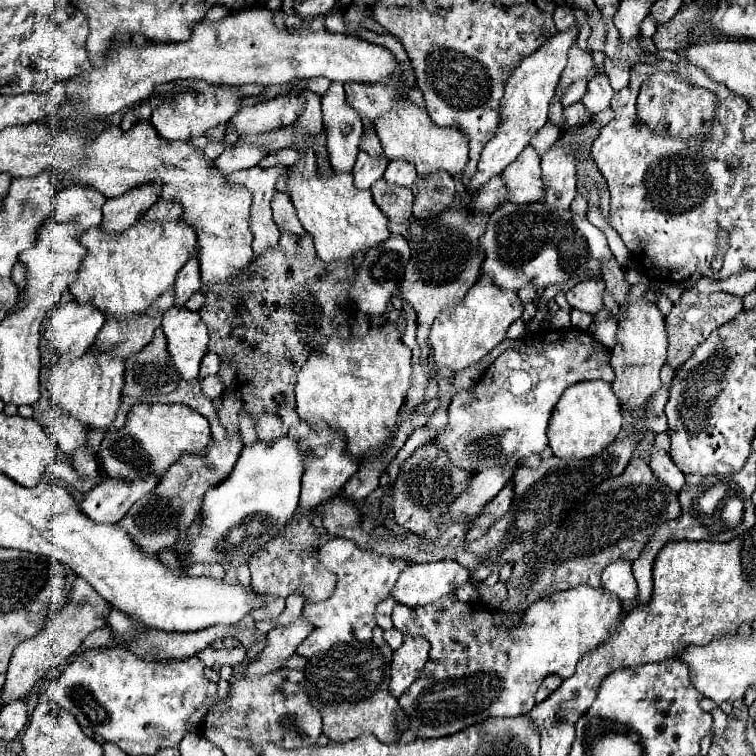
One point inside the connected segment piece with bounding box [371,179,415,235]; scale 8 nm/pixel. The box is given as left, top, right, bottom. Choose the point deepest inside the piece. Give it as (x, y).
(396, 203)

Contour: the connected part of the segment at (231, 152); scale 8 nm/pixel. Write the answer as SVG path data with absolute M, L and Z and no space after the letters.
M233 145L227 147L215 161L213 161L213 169L221 175L229 175L233 171L239 169L249 169L253 165L257 165L261 161L261 157L265 157L267 151L261 147L251 147L251 145Z

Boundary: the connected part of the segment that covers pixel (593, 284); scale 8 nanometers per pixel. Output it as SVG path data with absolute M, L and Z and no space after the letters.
M587 279L587 281L581 281L575 287L571 287L565 295L573 309L595 315L603 307L603 291L605 291L603 279Z

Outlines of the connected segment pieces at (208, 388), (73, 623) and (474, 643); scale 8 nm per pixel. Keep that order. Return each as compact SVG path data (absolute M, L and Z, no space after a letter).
M209 375L201 379L201 391L207 399L217 399L223 393L223 383L219 381L217 375Z
M81 577L75 579L73 583L73 591L71 591L71 597L69 597L69 603L56 612L51 618L47 619L47 625L45 629L29 639L29 641L23 641L11 661L9 661L9 669L7 669L7 681L1 689L1 695L3 695L3 705L7 705L9 701L15 701L15 699L27 699L31 693L33 693L33 685L55 665L61 665L69 659L69 655L73 655L79 645L83 643L83 639L95 631L95 629L101 629L105 627L105 617L109 613L109 603Z
M585 583L567 591L555 591L549 597L535 601L529 605L529 609L525 609L523 617L513 627L507 627L511 621L501 621L499 613L491 613L489 623L489 607L479 605L473 611L473 603L463 603L455 595L447 595L437 603L423 607L397 605L393 609L393 625L401 633L417 633L431 643L429 661L423 673L411 685L411 689L399 697L399 703L409 717L409 729L423 739L447 737L477 721L483 721L485 717L525 715L535 705L535 693L543 679L547 675L559 675L563 679L571 677L577 661L599 643L607 641L607 637L619 627L621 611L623 609L617 597L605 589L593 589Z

